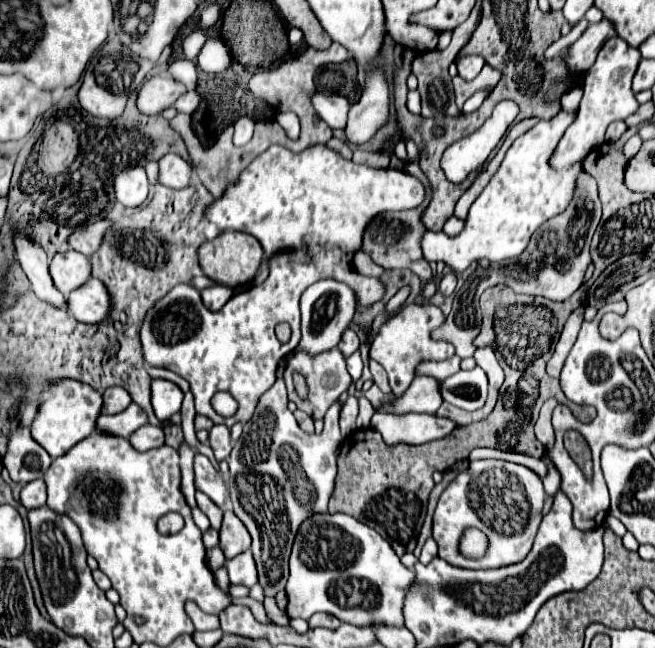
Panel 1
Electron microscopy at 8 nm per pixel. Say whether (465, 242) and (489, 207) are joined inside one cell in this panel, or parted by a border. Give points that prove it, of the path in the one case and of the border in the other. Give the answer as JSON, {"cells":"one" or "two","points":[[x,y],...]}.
{"cells":"one","points":[[483,225]]}

